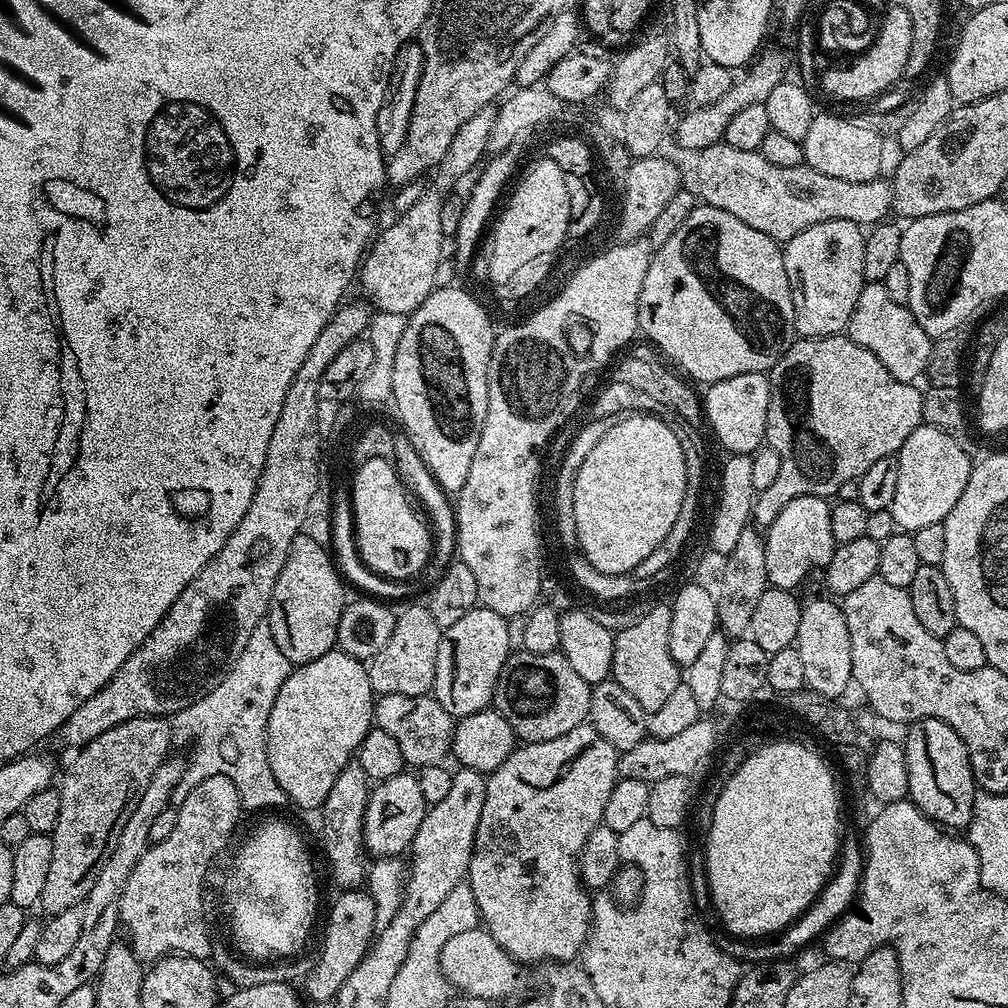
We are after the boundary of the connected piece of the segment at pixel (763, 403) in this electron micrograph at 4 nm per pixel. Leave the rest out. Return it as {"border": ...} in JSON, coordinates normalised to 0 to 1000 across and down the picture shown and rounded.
{"border":[[[757,369],[728,371],[728,375],[703,381],[696,389],[696,409],[719,449],[745,452],[759,439],[760,411],[764,407],[764,377]]]}

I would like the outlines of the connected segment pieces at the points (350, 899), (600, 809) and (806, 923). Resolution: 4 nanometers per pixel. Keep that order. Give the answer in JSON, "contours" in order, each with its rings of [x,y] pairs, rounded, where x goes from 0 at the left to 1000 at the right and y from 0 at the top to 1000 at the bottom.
{"contours":[[[[341,883],[338,889],[325,901],[325,914],[321,917],[321,938],[317,940],[317,949],[311,960],[305,961],[301,969],[300,984],[310,992],[332,993],[335,982],[347,966],[359,954],[359,950],[369,939],[369,934],[375,924],[371,891],[363,883]]],[[[580,716],[569,720],[569,724],[554,732],[546,732],[542,736],[517,737],[506,748],[506,752],[502,752],[502,756],[494,760],[494,764],[483,767],[482,794],[478,796],[478,812],[474,812],[474,827],[470,831],[470,843],[466,851],[462,877],[470,887],[472,904],[479,920],[488,928],[490,935],[494,935],[494,938],[498,938],[498,942],[502,942],[514,954],[521,954],[520,952],[567,954],[578,945],[579,938],[583,935],[583,923],[587,920],[588,890],[575,873],[575,844],[577,839],[581,839],[581,831],[585,831],[587,824],[594,821],[599,813],[601,796],[605,793],[605,784],[609,784],[613,773],[612,753],[611,742],[605,740],[605,736],[601,736],[601,732],[593,728],[593,724],[589,724],[586,718]]],[[[838,828],[833,834],[833,848],[829,854],[829,862],[819,875],[819,879],[812,887],[812,891],[798,906],[773,926],[765,935],[747,935],[742,931],[731,931],[725,927],[714,927],[709,930],[710,938],[724,950],[735,954],[757,954],[759,952],[780,952],[785,953],[789,944],[797,942],[801,937],[806,937],[814,932],[817,926],[841,904],[849,895],[853,884],[853,872],[857,866],[857,842],[852,828]]]]}

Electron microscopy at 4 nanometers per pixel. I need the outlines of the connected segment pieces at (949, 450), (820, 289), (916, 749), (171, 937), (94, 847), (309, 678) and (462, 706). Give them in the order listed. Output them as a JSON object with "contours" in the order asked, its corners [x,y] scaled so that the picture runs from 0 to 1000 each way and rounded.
{"contours":[[[[914,420],[913,424],[899,435],[888,451],[891,458],[891,482],[887,489],[885,509],[890,525],[902,530],[915,526],[915,522],[936,520],[937,515],[946,506],[954,486],[964,469],[965,453],[942,431],[935,431],[927,423]]],[[[824,218],[812,220],[796,228],[796,232],[777,239],[791,334],[827,333],[840,326],[843,312],[847,312],[847,304],[851,304],[851,292],[859,281],[855,268],[857,235],[854,223],[842,218]]],[[[931,712],[906,714],[900,719],[899,726],[901,731],[896,731],[895,737],[901,769],[900,793],[936,822],[959,822],[966,804],[970,779],[954,732],[950,732],[942,719]]],[[[220,768],[200,772],[200,776],[185,788],[185,796],[177,799],[175,807],[177,815],[173,824],[143,844],[141,851],[137,851],[137,859],[133,859],[129,867],[129,875],[125,875],[125,883],[121,883],[119,916],[122,924],[127,924],[126,936],[131,938],[133,946],[141,954],[154,954],[172,946],[195,948],[201,953],[209,949],[212,934],[206,930],[206,913],[202,910],[202,872],[206,869],[210,852],[225,839],[240,809],[236,780]]],[[[138,710],[137,712],[129,712],[129,716],[121,716],[117,720],[113,720],[109,724],[105,724],[105,728],[97,728],[97,732],[93,732],[82,742],[74,747],[75,750],[71,754],[71,759],[63,766],[63,771],[59,771],[58,785],[62,792],[62,808],[58,808],[58,819],[54,819],[54,823],[50,826],[52,830],[52,838],[54,839],[54,847],[50,851],[50,864],[46,870],[46,876],[42,887],[40,888],[39,904],[45,905],[45,910],[51,911],[62,907],[62,903],[69,903],[70,901],[82,898],[87,892],[89,883],[93,883],[93,875],[97,875],[97,867],[101,867],[101,859],[105,859],[105,855],[109,855],[109,851],[113,847],[113,839],[117,839],[117,830],[121,827],[121,822],[125,820],[125,815],[129,812],[129,808],[133,808],[133,800],[137,800],[137,792],[141,792],[145,780],[149,780],[149,772],[153,772],[153,764],[157,764],[157,760],[161,760],[161,756],[166,754],[169,749],[167,741],[173,738],[173,722],[170,717],[162,710]]],[[[330,645],[319,649],[319,653],[312,653],[312,657],[293,660],[284,677],[280,677],[276,692],[272,692],[264,736],[268,764],[272,766],[276,780],[280,780],[283,791],[298,802],[320,803],[323,788],[327,788],[331,780],[331,772],[335,772],[335,768],[339,768],[339,764],[350,754],[359,732],[363,732],[370,721],[371,688],[362,656]]],[[[473,601],[455,617],[450,617],[450,621],[439,624],[435,641],[435,657],[431,665],[429,687],[438,700],[438,704],[442,704],[449,712],[474,708],[491,695],[494,669],[498,669],[498,661],[503,657],[506,644],[509,642],[504,619],[505,616],[498,609],[490,609],[490,605]]]]}

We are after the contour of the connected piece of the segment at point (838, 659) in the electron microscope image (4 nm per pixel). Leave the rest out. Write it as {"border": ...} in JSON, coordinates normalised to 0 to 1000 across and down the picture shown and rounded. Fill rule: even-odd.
{"border":[[[828,594],[806,595],[794,605],[792,629],[788,642],[796,653],[796,662],[800,668],[800,683],[812,689],[832,692],[839,685],[839,677],[845,674],[843,657],[843,625],[839,621],[837,604]]]}

